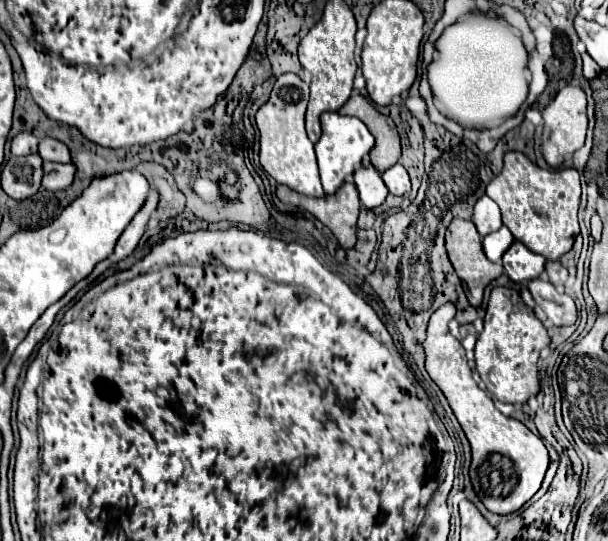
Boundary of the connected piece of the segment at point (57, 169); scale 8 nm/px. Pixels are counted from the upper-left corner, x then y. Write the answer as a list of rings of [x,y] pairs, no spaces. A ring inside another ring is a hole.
[[[44,161],[44,177],[42,187],[48,191],[60,191],[72,185],[76,167],[72,163],[48,163]]]

